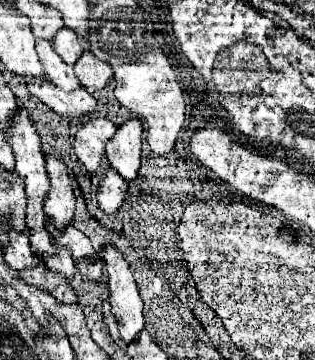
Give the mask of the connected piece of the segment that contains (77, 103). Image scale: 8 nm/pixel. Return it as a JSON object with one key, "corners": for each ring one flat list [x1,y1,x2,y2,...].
{"corners":[[28,79,26,85,32,95,36,95,44,105,48,105,62,117,82,117,96,107,96,99,88,91,84,91,84,87,66,93,48,79]]}

